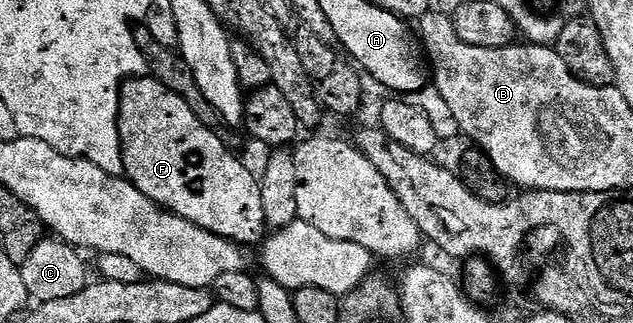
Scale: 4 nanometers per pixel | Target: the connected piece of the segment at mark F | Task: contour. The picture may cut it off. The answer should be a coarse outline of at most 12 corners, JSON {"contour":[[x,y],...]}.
{"contour":[[163,83],[119,88],[123,175],[262,244],[259,179]]}

